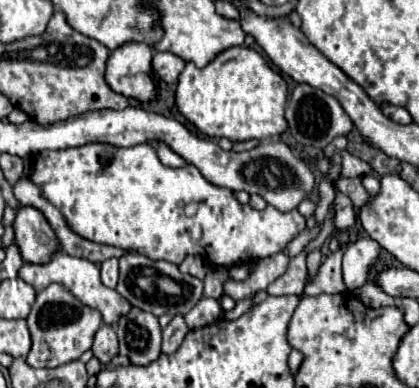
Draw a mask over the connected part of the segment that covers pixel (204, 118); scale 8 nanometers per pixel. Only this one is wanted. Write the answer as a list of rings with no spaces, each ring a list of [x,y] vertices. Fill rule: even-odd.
[[[232,47],[222,51],[204,69],[186,63],[176,87],[180,113],[208,137],[228,137],[230,141],[268,139],[288,129],[284,119],[288,85],[266,59],[250,47]]]

